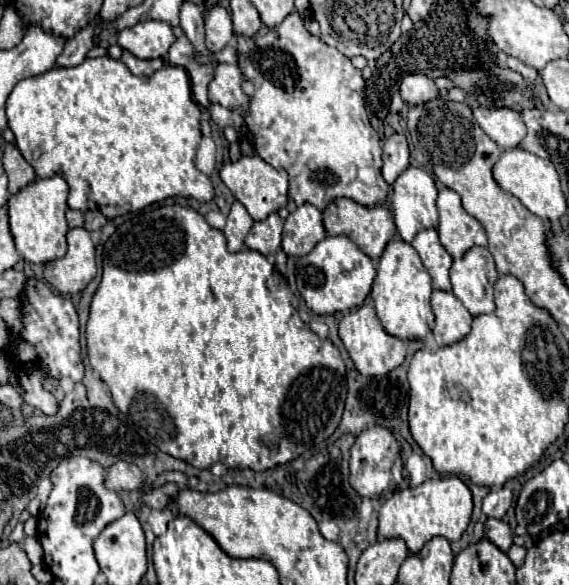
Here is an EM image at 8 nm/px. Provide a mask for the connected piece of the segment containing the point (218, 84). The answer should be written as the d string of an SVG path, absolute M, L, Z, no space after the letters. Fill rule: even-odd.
M218 64L216 76L208 86L210 102L218 102L220 106L226 106L238 114L248 112L248 94L242 90L244 78L238 68L238 64Z

